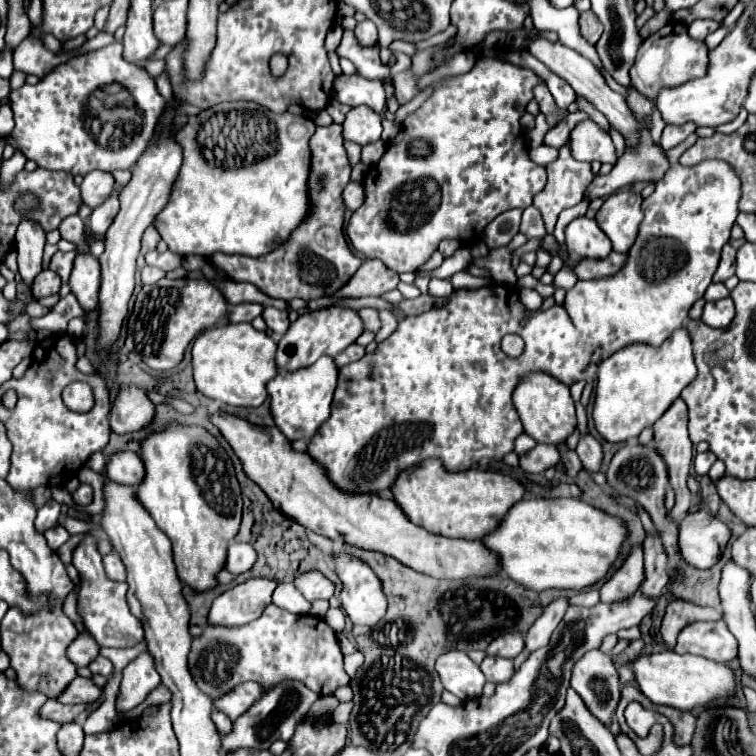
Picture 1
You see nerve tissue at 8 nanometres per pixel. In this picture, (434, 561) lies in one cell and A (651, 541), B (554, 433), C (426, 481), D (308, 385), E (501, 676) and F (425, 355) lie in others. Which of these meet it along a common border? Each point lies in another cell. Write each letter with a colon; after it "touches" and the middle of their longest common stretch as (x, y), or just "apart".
A: apart
B: apart
C: touches (429, 530)
D: touches (283, 434)
E: apart
F: touches (332, 479)

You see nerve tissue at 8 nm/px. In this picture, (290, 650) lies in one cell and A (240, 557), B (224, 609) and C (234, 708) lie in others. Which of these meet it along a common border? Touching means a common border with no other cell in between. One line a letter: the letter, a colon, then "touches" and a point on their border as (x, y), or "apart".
A: apart
B: touches (238, 625)
C: touches (240, 684)

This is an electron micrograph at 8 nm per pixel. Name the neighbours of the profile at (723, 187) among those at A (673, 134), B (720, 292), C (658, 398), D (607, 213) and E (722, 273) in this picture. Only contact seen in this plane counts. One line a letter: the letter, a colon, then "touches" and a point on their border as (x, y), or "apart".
A: touches (681, 142)
B: touches (706, 289)
C: touches (643, 342)
D: touches (639, 226)
E: touches (718, 261)

